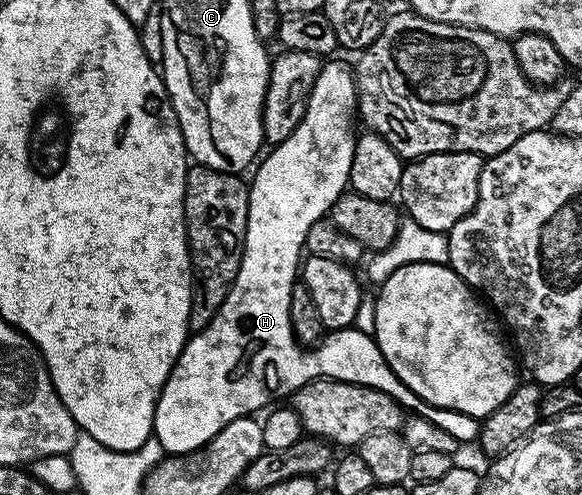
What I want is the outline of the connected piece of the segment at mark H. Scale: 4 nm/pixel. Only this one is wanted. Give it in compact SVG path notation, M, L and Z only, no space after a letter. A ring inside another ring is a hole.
M338 58L323 62L316 77L316 85L312 85L312 93L308 97L308 105L300 125L296 125L294 132L271 150L274 152L266 160L263 158L257 164L258 172L255 173L254 180L249 180L248 225L246 243L242 246L240 273L236 273L236 281L228 297L224 297L224 305L220 305L216 317L212 317L204 330L195 331L187 338L180 357L170 371L168 381L162 386L162 394L158 397L152 435L160 441L163 452L187 455L212 441L212 437L216 437L216 433L220 433L224 425L253 416L258 413L254 411L261 407L269 408L275 401L285 400L282 399L285 395L286 398L293 396L295 391L314 379L335 379L391 393L399 390L396 373L388 365L384 353L380 353L373 335L365 335L355 326L346 327L342 331L329 332L321 342L307 349L298 342L292 329L292 321L288 317L288 301L292 301L292 289L300 275L300 260L304 255L308 229L312 229L316 221L329 216L330 206L342 196L350 182L358 90L354 84L351 64Z

